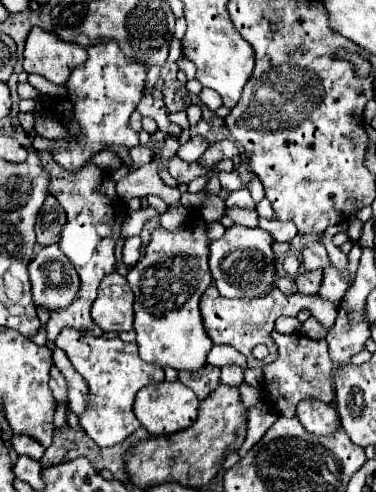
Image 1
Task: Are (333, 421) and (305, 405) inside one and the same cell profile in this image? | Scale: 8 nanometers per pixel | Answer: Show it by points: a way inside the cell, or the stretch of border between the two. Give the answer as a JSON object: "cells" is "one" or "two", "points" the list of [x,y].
{"cells":"one","points":[[312,426]]}

